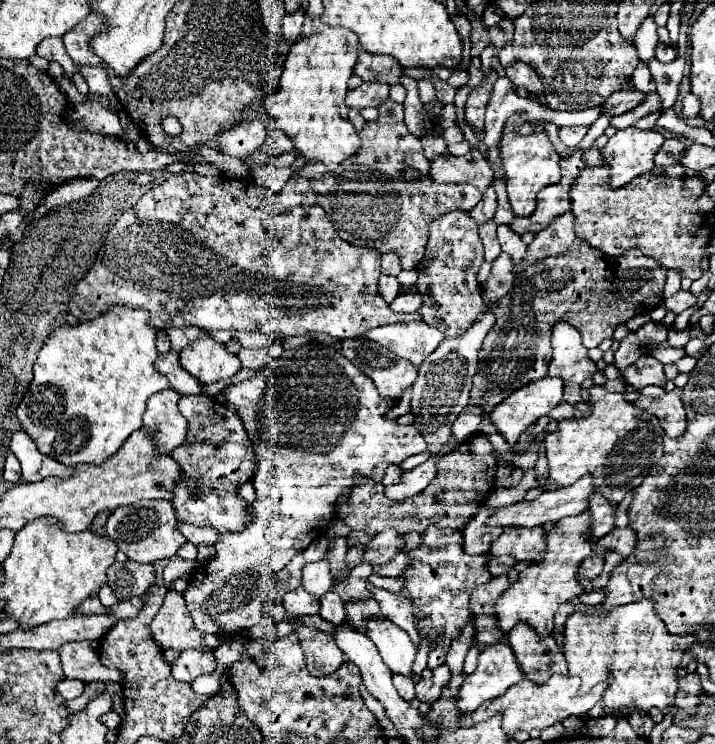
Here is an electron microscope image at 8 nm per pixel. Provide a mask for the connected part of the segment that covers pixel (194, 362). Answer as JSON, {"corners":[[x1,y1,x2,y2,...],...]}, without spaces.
{"corners":[[202,334,194,344,180,352,180,366,198,378,202,386,230,378,242,368,238,356,226,352,224,344,214,342,208,334]]}

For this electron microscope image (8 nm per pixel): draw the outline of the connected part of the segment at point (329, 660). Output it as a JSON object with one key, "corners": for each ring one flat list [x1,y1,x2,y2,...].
{"corners":[[300,626,298,640,306,656,308,672,312,676,328,676,346,662,342,656,342,650,334,644,332,636,326,632,320,632,308,626]]}

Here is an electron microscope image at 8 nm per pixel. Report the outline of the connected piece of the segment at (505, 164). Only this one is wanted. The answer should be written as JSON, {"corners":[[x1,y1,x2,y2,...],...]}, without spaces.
{"corners":[[526,112,514,114,504,124,500,156,502,156,502,168,506,172,506,190,512,204,512,212,516,216,530,216,536,208,536,194,542,188,560,182,560,156,544,132,530,134,530,136,520,136,514,132,514,124,516,120,520,120,520,114,526,114]]}

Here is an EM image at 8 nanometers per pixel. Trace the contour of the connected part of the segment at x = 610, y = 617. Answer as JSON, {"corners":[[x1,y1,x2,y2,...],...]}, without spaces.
{"corners":[[638,600,638,602,610,610,604,618,600,618,598,606,590,608,588,614,572,614,564,628,562,652,568,662,568,676,578,676,582,680,582,686,596,686,600,682,606,682,606,678,612,674,612,682,608,684,604,692,604,702,602,702,604,716,628,718,632,712,638,712,644,716,644,714,650,714,650,708,666,710,674,704,674,696,678,690,678,666,682,662,682,654,694,642,698,642,694,634,672,636,670,632,666,632,662,620,654,616,654,602]]}

